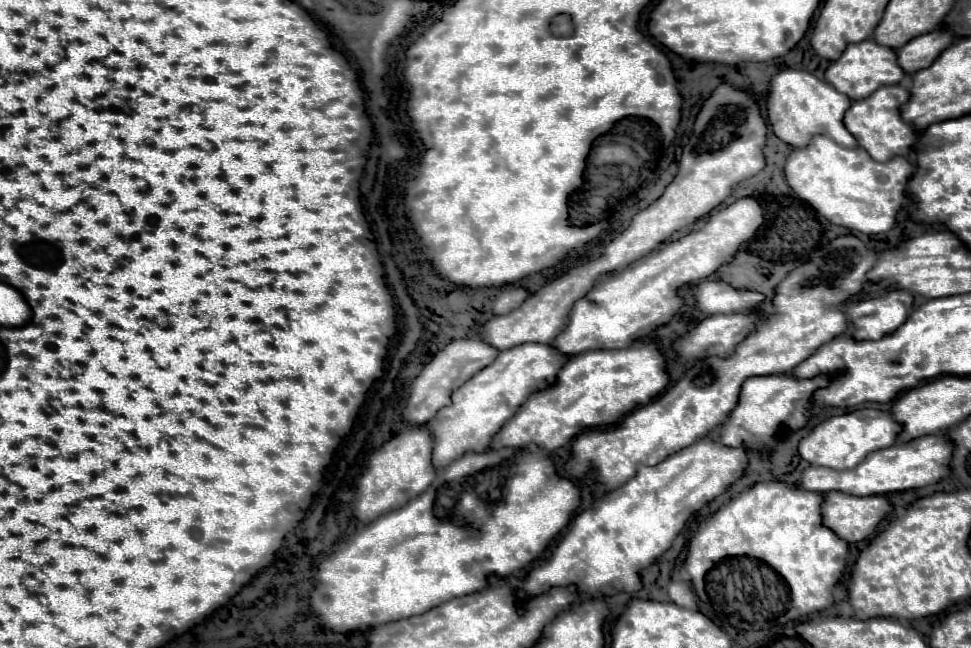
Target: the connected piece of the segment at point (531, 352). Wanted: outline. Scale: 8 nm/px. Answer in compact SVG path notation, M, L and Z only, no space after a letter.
M524 343L502 351L500 357L488 365L488 369L480 369L476 377L470 377L460 389L456 389L456 393L452 393L452 403L440 409L440 413L428 421L426 427L434 439L432 465L442 469L444 465L456 461L456 457L468 453L468 449L488 449L492 437L510 417L514 417L528 395L554 383L556 373L564 361L564 355L540 343Z

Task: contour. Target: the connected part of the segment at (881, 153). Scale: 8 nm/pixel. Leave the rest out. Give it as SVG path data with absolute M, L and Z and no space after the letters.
M884 85L884 87L876 89L872 95L868 95L866 99L852 101L850 109L844 113L846 129L856 137L858 147L862 147L872 159L888 161L890 157L896 157L896 155L908 155L910 149L914 147L914 143L918 141L916 131L900 119L900 111L898 111L898 107L902 103L906 103L908 97L910 97L910 93L906 87Z

